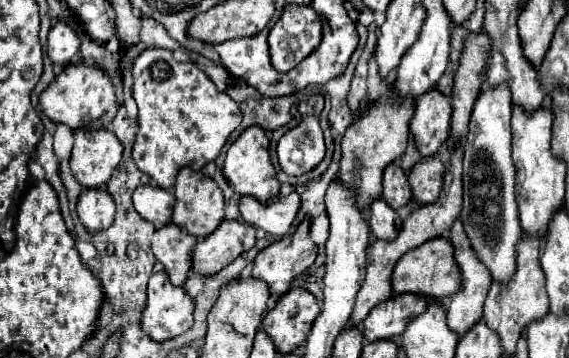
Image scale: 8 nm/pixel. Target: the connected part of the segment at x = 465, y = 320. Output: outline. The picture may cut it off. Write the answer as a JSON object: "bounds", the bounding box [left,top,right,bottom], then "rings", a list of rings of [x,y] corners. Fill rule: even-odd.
{"bounds":[448,219,492,337],"rings":[[[456,219],[454,225],[452,225],[452,229],[450,229],[450,241],[454,245],[454,259],[456,259],[456,265],[460,269],[460,275],[462,275],[462,285],[450,297],[450,305],[448,305],[448,327],[462,337],[482,317],[482,307],[484,307],[484,299],[486,299],[486,293],[490,289],[492,277],[490,277],[488,269],[476,257],[476,251],[470,247],[468,235],[466,235],[460,219]]]}

